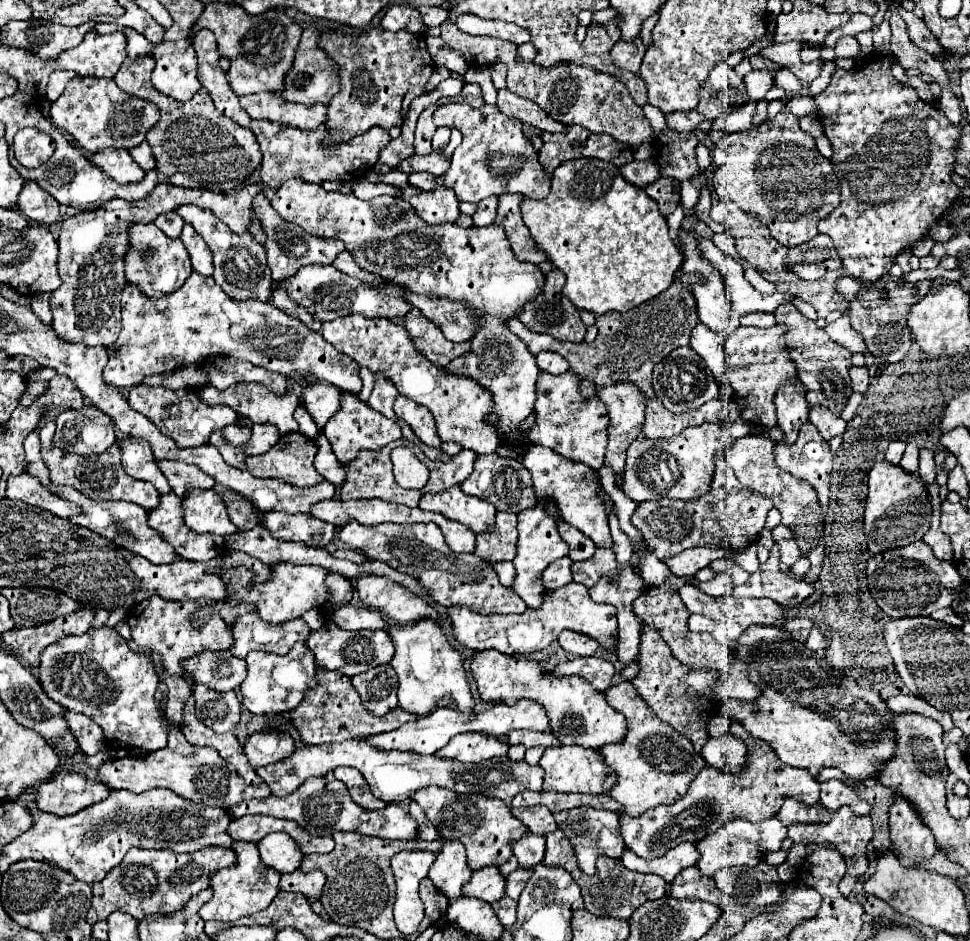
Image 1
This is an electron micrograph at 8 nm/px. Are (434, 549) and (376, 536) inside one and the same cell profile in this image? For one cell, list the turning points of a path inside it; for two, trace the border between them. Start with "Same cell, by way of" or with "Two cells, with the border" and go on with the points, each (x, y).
Same cell, by way of (405, 545)

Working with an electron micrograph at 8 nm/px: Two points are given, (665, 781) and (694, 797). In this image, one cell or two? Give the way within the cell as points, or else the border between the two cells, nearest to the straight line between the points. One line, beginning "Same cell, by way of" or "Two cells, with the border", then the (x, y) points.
Two cells, with the border (619, 816), (626, 814), (637, 817), (648, 811), (648, 809), (675, 803), (688, 790), (688, 785), (692, 782), (692, 779), (702, 769), (708, 767)

